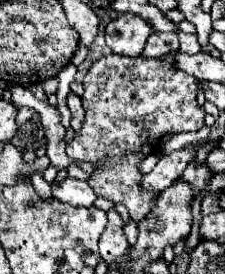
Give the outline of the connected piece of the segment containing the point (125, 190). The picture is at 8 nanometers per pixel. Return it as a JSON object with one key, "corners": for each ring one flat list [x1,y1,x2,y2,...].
{"corners":[[108,54,92,64,82,84,84,84,82,102,86,118,82,128,76,132,76,138,68,144,66,152,70,158,78,162,94,164,94,172,90,174,88,180,94,192,116,204,124,204,130,212,130,218,134,222,140,222,142,218,146,218,146,214,150,214,150,210,154,210,154,198,158,198,160,192,148,192,142,188,144,174,138,170,138,164,160,148,158,142,166,134,192,132,204,126,206,112,196,102,196,78,190,78,190,74,178,70,174,66,172,54,168,54,166,58,142,58,142,56,126,58,118,54]]}

